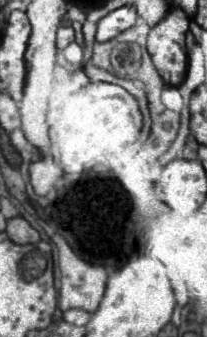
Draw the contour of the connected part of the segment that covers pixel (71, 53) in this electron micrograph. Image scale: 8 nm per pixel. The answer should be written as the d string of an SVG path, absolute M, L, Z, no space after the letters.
M71 43L71 45L65 49L65 59L67 59L69 63L79 65L81 59L83 59L83 47L77 45L77 43Z

